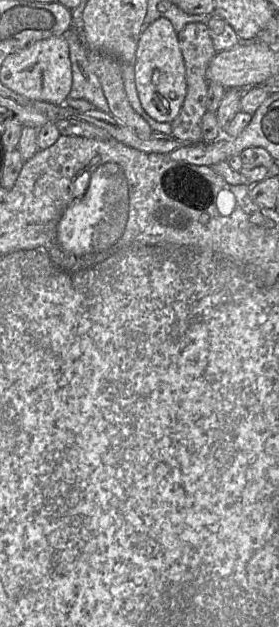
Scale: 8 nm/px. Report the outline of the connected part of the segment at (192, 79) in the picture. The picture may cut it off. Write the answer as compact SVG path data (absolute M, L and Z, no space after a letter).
M188 23L177 33L177 37L185 64L187 92L179 114L171 121L171 135L178 140L198 143L202 140L201 118L207 111L206 100L209 87L207 69L217 52L205 23Z

